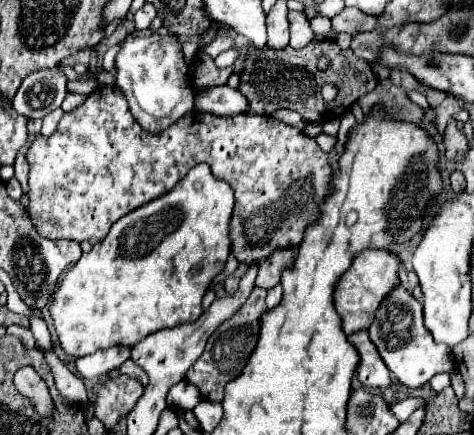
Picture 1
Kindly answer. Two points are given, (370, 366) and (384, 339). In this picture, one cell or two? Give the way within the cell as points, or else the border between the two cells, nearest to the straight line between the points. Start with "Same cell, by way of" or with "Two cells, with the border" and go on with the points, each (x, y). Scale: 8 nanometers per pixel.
Two cells, with the border (368, 330), (370, 339), (375, 343), (381, 358), (385, 361), (386, 367), (392, 372), (393, 378)

